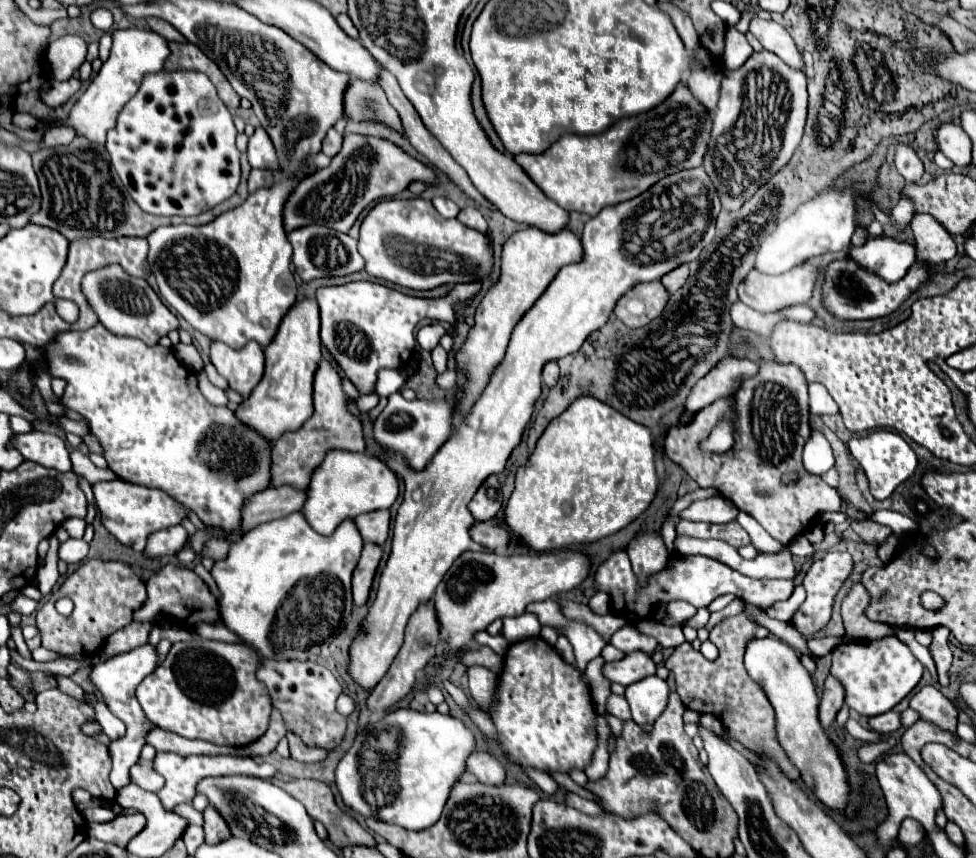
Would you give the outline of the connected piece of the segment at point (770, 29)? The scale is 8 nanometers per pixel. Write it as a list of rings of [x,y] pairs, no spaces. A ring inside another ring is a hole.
[[[755,18],[749,26],[749,30],[757,36],[757,40],[761,42],[761,46],[773,54],[777,54],[785,64],[789,64],[795,70],[805,70],[805,60],[801,56],[801,52],[797,50],[793,38],[789,36],[789,32],[777,24],[777,22],[765,22],[761,18]]]

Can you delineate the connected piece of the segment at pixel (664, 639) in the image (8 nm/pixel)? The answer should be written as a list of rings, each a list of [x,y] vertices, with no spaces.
[[[643,620],[637,628],[643,634],[655,636],[659,640],[659,646],[663,646],[663,648],[675,648],[675,646],[685,642],[683,630],[679,626],[665,626],[665,624],[659,624],[659,622],[655,624],[653,620]]]

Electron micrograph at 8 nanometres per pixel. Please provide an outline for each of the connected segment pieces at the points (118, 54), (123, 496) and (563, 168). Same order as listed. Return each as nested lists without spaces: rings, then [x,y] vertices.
[[[127,28],[127,30],[115,30],[113,32],[113,48],[107,62],[103,62],[99,74],[91,80],[87,90],[81,94],[81,98],[73,104],[69,118],[65,124],[73,128],[79,136],[87,138],[95,144],[105,144],[107,132],[115,126],[119,110],[129,102],[129,98],[139,90],[141,78],[147,72],[161,72],[163,62],[169,56],[167,40],[151,30],[139,30],[139,28]]]
[[[111,480],[111,482],[97,482],[93,484],[95,502],[101,510],[103,526],[125,546],[131,546],[133,550],[143,550],[145,540],[149,534],[153,534],[159,528],[175,526],[181,522],[183,516],[187,516],[187,508],[173,500],[163,490],[131,484],[125,480]]]
[[[679,84],[675,92],[655,110],[649,110],[635,118],[619,120],[599,136],[565,134],[541,154],[517,154],[515,162],[525,170],[527,176],[531,176],[531,180],[545,192],[547,198],[555,200],[567,212],[583,212],[589,216],[597,216],[601,208],[631,200],[665,176],[701,166],[703,154],[707,150],[709,132],[711,116],[699,104],[699,100],[691,96],[691,92],[683,84]]]

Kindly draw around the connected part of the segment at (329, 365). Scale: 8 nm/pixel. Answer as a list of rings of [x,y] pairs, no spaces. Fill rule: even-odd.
[[[323,358],[315,372],[313,404],[315,404],[313,416],[297,432],[289,432],[283,438],[279,438],[279,442],[275,442],[271,452],[271,480],[269,480],[271,488],[291,486],[297,490],[305,490],[311,472],[325,460],[329,450],[349,450],[349,452],[365,450],[361,424],[347,410],[347,396],[341,386],[341,374],[331,358]]]

